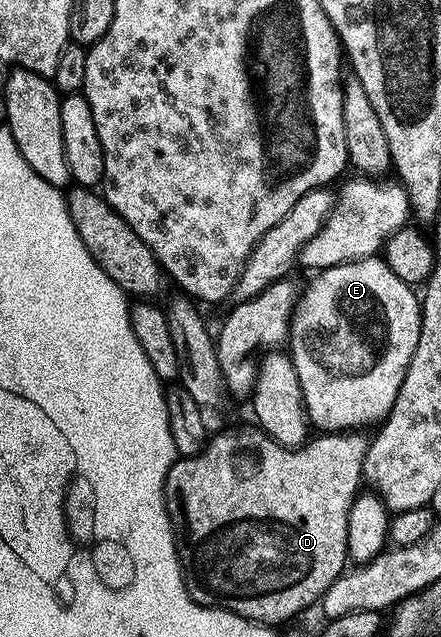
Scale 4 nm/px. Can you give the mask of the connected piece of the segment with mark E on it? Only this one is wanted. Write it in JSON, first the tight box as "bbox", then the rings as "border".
{"bbox":[289,258,421,434],"border":[[[368,258],[365,260],[350,260],[337,266],[329,266],[316,271],[315,276],[307,284],[307,289],[302,289],[301,295],[295,302],[295,313],[291,316],[291,330],[289,333],[289,355],[293,366],[297,370],[297,378],[301,382],[303,405],[307,407],[307,419],[327,434],[339,434],[344,430],[363,430],[366,424],[378,425],[386,420],[391,412],[393,402],[401,390],[401,382],[407,373],[409,362],[415,353],[419,341],[419,321],[421,319],[421,300],[416,289],[406,284],[393,270],[389,270],[387,261],[382,258]]]}

